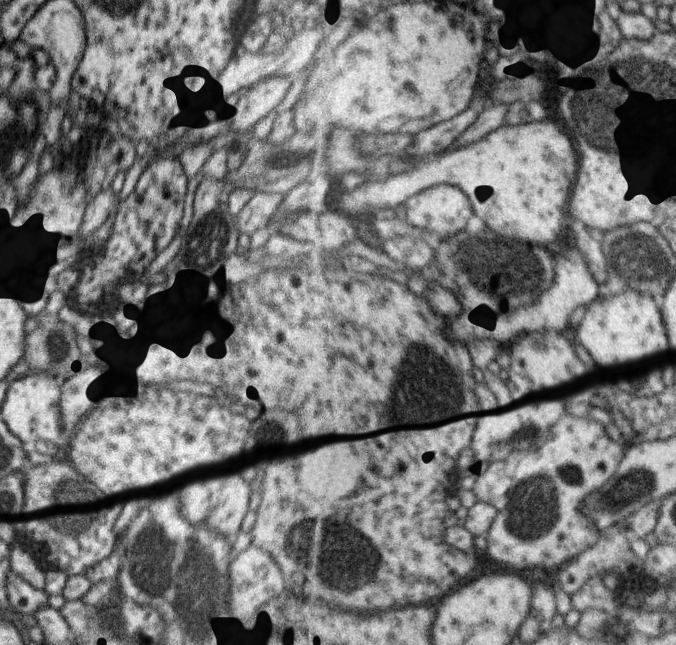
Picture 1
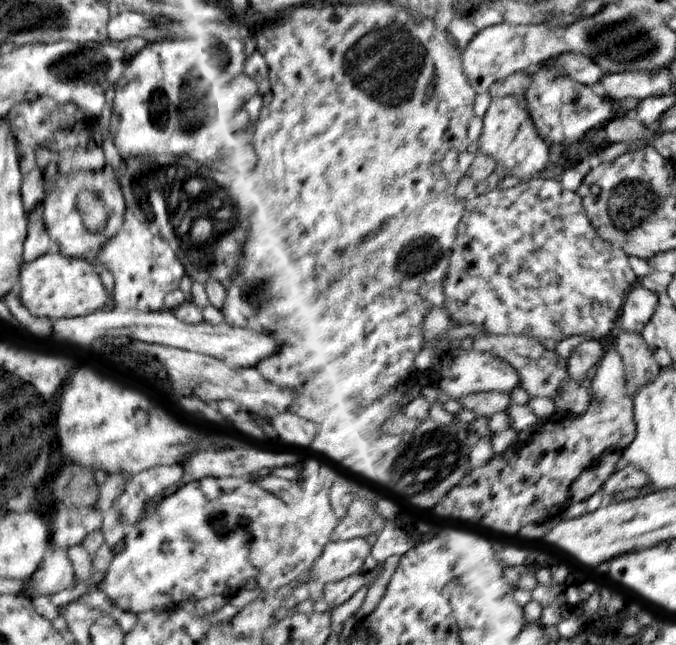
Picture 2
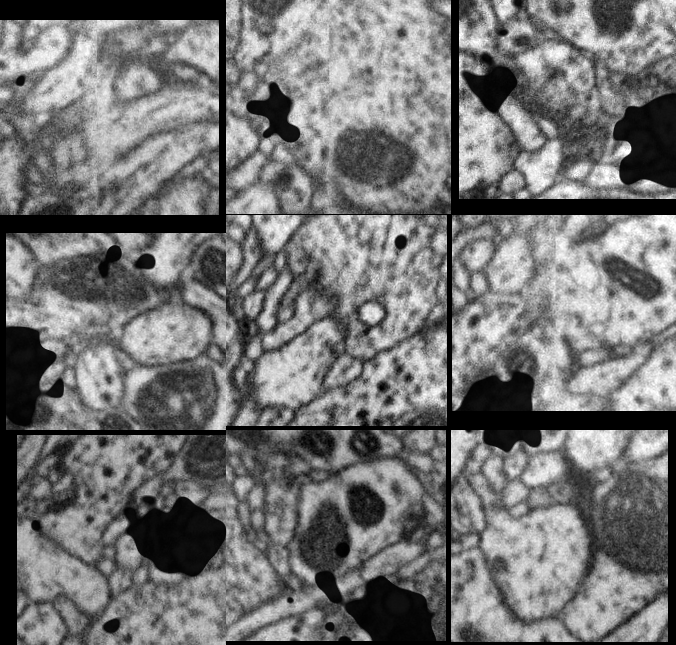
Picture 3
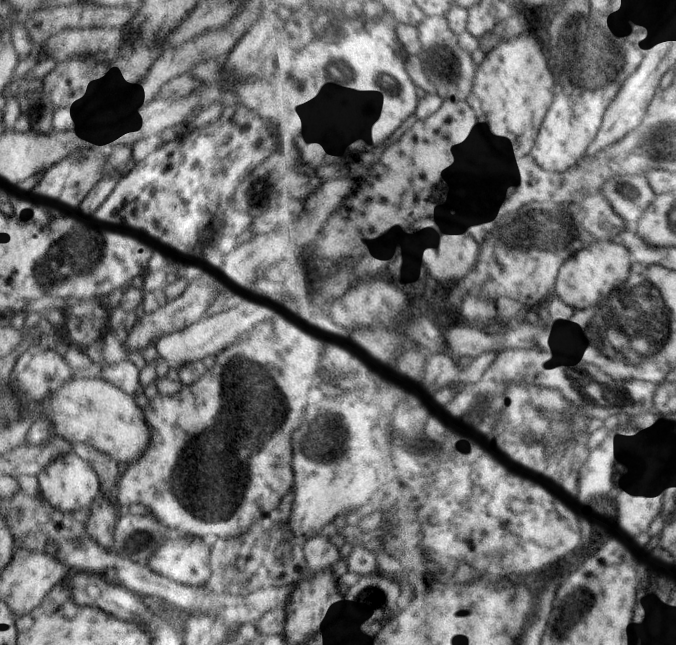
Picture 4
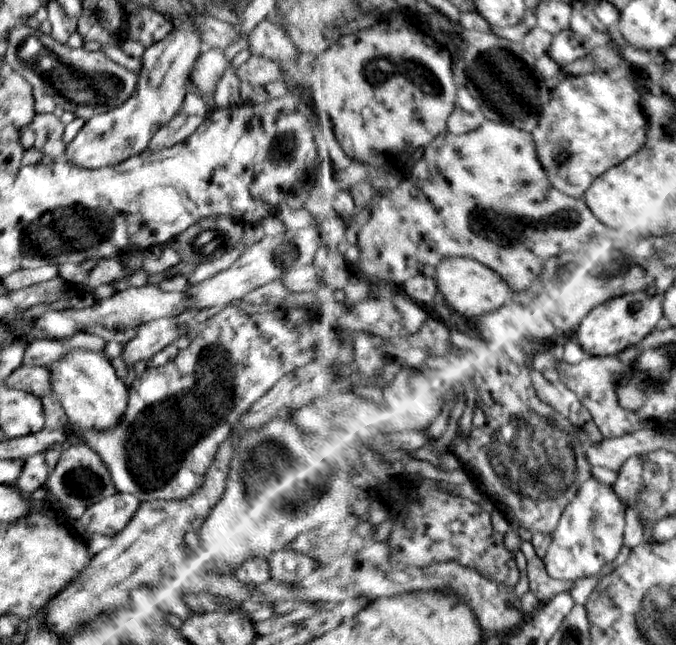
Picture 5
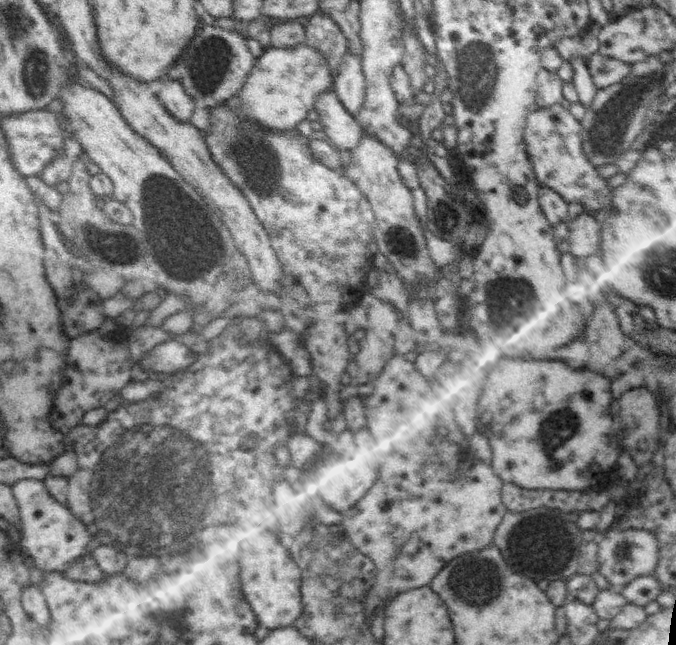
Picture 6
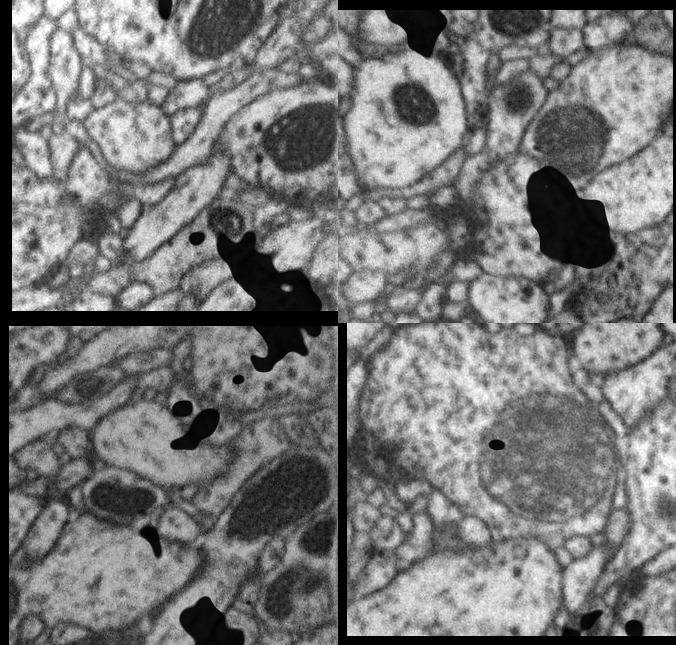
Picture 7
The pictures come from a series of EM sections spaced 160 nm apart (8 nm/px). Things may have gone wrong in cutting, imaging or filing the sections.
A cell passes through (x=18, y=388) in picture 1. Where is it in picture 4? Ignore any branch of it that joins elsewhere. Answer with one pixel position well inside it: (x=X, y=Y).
(x=70, y=486)

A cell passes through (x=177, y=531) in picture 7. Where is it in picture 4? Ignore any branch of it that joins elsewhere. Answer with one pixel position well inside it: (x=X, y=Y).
(x=186, y=560)

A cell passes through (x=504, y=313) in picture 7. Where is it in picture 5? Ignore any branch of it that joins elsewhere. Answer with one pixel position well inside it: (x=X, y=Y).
(x=469, y=288)

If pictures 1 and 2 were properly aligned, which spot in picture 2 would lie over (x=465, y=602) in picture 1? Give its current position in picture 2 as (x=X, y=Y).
(x=290, y=5)

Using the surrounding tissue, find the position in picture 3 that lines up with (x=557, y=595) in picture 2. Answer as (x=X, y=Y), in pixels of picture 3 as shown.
(x=252, y=323)

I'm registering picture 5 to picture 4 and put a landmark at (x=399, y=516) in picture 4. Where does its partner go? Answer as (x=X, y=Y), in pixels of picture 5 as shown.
(x=342, y=533)

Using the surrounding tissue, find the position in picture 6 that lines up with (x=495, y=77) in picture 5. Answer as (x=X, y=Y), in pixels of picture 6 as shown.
(x=551, y=532)

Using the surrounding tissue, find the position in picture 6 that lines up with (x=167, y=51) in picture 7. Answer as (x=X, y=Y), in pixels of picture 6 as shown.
(x=624, y=203)

